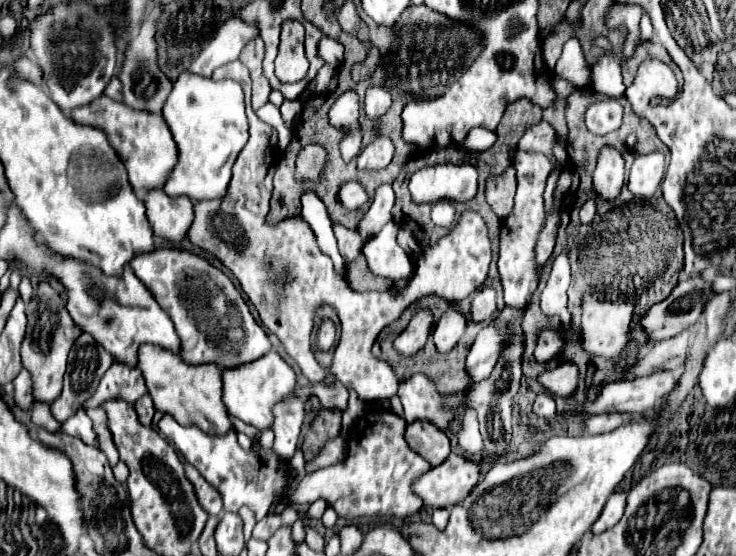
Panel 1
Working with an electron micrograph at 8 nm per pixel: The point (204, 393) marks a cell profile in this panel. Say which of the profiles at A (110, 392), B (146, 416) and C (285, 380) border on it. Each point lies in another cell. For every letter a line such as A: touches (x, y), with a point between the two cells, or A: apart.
A: touches (144, 378)
B: touches (152, 401)
C: touches (222, 393)

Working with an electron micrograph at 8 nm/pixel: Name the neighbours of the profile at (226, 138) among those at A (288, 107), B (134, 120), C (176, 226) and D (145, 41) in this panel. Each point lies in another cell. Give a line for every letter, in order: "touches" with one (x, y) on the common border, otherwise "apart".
A: apart
B: touches (174, 142)
C: touches (177, 195)
D: touches (167, 97)

